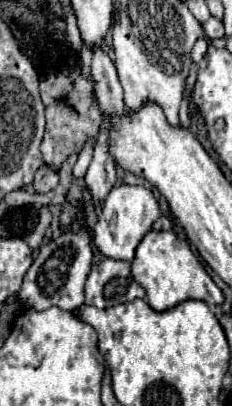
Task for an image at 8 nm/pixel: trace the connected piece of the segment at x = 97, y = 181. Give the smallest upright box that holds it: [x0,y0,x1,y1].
[85,121,115,207]

